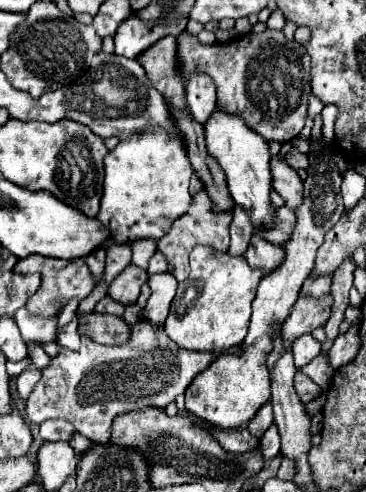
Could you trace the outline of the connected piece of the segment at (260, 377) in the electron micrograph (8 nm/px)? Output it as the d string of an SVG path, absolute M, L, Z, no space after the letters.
M328 104L322 110L324 118L324 140L312 142L310 168L308 168L308 180L304 182L304 202L296 210L296 230L292 232L292 240L284 244L286 260L268 276L262 278L258 286L258 294L252 302L252 318L250 318L250 330L248 336L242 342L242 352L238 358L234 356L220 356L216 358L204 372L200 372L192 384L186 390L186 410L206 422L212 422L218 428L242 428L246 426L254 414L270 400L270 374L266 368L266 356L272 350L272 338L270 334L278 330L284 322L284 316L288 316L288 310L300 296L302 282L310 276L316 252L324 242L326 232L338 222L338 218L344 214L344 202L340 194L340 182L342 176L334 164L334 154L328 150L334 142L334 120L336 120L336 106Z

